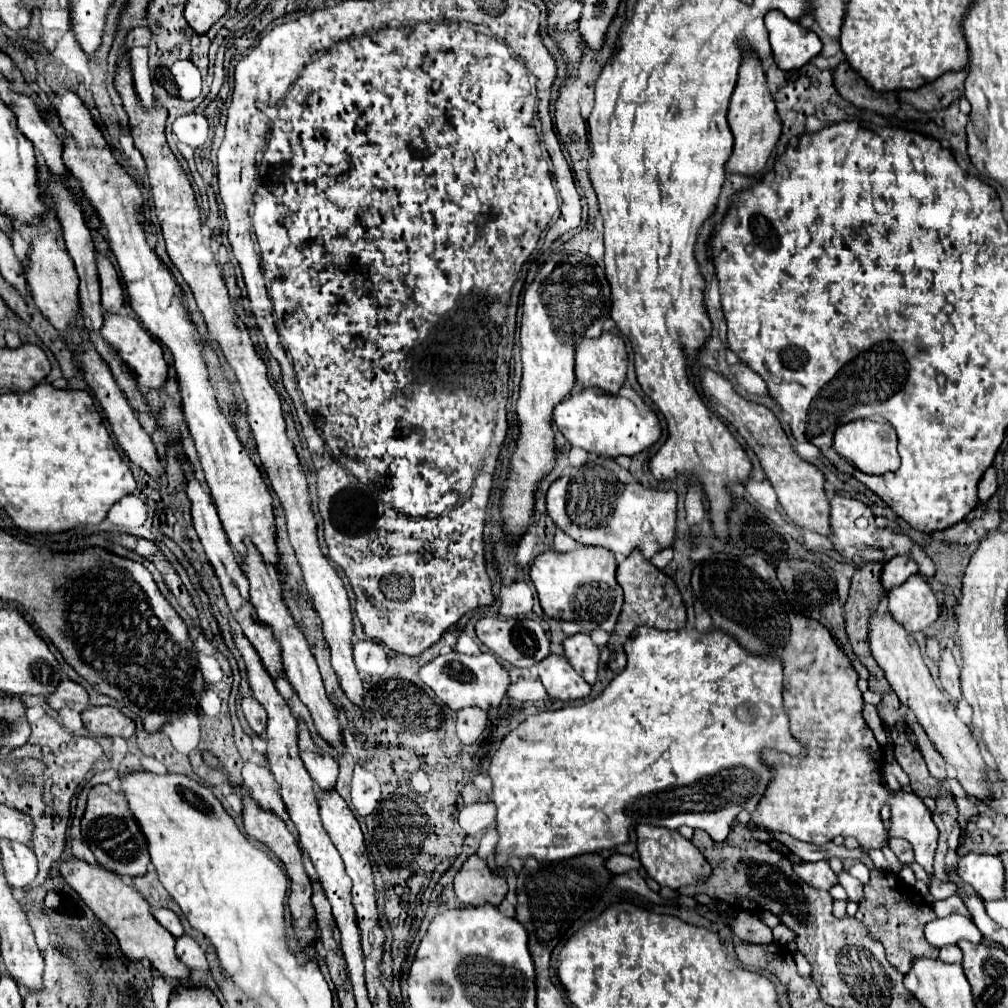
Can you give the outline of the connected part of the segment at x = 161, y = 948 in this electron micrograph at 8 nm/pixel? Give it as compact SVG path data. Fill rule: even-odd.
M83 860L63 862L61 876L83 898L83 902L95 912L95 916L117 936L119 946L129 960L147 958L159 970L163 978L173 978L179 982L189 980L189 968L175 954L175 938L163 926L159 926L159 922L153 918L149 910L147 900L135 888L127 886L121 880L121 876L101 866L91 866Z

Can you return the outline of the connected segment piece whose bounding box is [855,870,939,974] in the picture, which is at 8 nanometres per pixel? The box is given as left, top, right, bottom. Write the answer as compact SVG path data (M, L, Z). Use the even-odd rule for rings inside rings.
M871 870L871 880L869 884L865 884L865 896L859 904L859 910L855 914L855 918L859 922L869 922L869 930L871 934L875 934L879 938L879 942L885 946L885 952L887 952L887 958L889 962L899 970L899 972L909 972L911 970L911 964L913 960L917 958L937 958L939 956L939 950L933 948L931 944L927 944L925 936L923 936L923 926L931 920L935 920L935 912L927 906L927 902L913 890L913 888L901 888L899 886L899 880L891 878L891 874L883 874L879 870ZM877 904L885 904L887 910L889 910L889 922L883 930L879 930L873 922L873 906Z

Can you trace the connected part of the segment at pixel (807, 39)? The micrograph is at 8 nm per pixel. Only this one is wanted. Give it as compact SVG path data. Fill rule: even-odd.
M777 10L765 16L765 28L769 32L773 58L781 70L799 70L823 48L815 32L805 30Z

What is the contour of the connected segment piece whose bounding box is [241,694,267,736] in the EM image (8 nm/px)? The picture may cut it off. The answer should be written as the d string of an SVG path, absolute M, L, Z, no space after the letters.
M247 694L241 702L241 710L243 710L249 726L253 728L253 732L259 736L267 726L267 712L263 710L263 706L257 706L257 700Z

